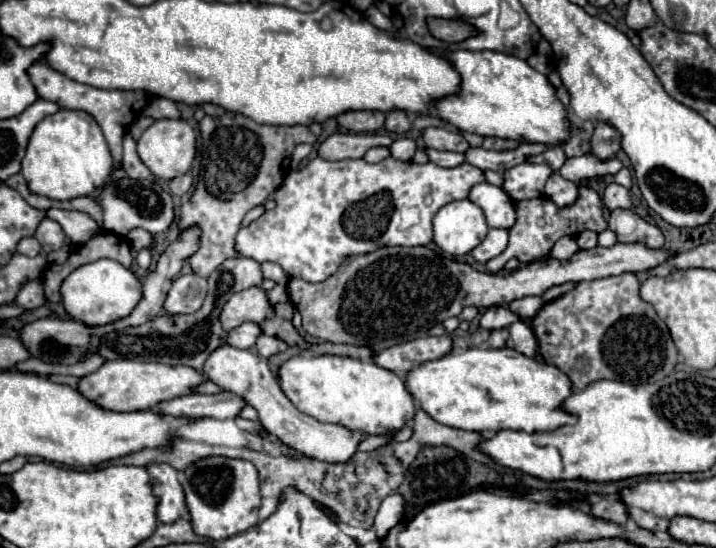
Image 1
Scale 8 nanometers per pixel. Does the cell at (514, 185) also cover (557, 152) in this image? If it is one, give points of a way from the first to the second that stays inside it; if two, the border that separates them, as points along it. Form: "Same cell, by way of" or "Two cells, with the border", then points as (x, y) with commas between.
Two cells, with the border (527, 161), (529, 163), (536, 164), (547, 163), (547, 165), (550, 165), (557, 173)

